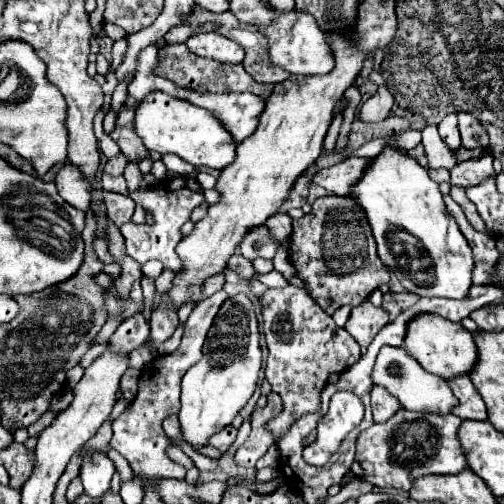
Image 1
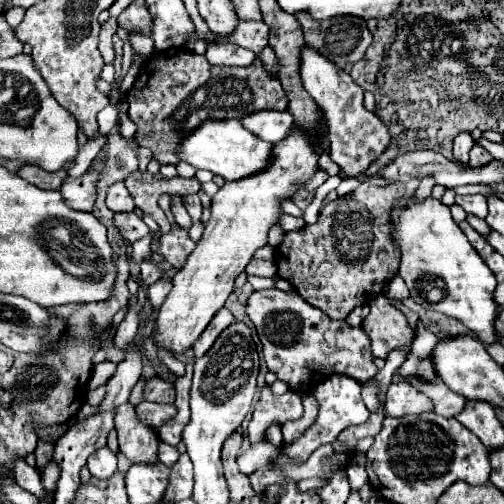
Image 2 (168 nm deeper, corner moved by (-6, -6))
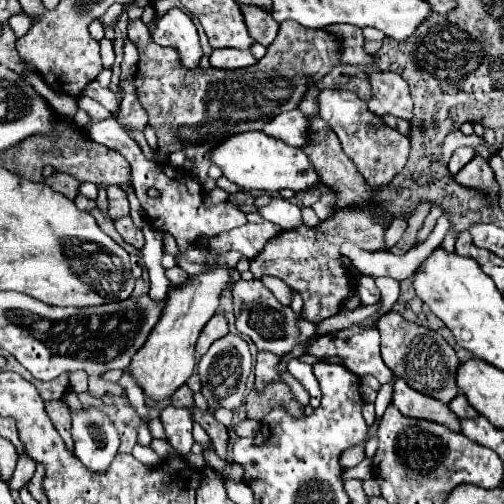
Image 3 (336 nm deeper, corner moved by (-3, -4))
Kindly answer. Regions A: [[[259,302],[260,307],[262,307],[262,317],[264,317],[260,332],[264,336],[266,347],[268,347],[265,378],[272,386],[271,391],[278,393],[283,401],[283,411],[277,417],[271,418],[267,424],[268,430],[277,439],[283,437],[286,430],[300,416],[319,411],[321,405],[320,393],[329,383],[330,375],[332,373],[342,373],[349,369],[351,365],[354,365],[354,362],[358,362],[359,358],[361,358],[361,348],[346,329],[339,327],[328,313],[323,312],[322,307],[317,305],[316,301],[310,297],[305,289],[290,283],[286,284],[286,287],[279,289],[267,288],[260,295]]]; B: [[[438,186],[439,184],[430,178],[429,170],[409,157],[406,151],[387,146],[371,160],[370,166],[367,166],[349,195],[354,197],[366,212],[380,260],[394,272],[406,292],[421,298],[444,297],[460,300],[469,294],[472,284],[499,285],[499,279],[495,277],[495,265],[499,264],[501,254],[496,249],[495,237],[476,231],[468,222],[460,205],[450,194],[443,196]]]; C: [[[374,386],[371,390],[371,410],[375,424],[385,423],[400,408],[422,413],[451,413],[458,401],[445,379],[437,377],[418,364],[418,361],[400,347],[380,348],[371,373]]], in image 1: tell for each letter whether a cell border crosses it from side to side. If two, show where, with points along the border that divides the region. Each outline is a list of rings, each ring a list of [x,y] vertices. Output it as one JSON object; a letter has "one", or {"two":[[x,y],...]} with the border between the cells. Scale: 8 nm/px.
{"A":"one","B":{"two":[[443,196],[447,211],[471,249],[474,261],[471,277],[473,283]]},"C":{"two":[[374,386],[376,384],[381,385],[402,407]]}}

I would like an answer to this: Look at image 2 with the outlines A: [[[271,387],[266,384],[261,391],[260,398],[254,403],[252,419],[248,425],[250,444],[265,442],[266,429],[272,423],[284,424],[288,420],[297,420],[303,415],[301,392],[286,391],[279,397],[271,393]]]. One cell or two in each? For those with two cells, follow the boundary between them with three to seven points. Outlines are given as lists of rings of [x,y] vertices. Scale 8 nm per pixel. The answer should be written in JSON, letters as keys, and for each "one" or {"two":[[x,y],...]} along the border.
{"A":"one"}

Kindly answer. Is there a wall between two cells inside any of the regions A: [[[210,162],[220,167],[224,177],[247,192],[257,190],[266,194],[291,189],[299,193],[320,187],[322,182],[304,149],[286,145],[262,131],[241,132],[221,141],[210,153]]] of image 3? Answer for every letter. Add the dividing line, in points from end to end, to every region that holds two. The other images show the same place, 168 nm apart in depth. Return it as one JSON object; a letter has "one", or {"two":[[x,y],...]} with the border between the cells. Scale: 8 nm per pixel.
{"A":"one"}

